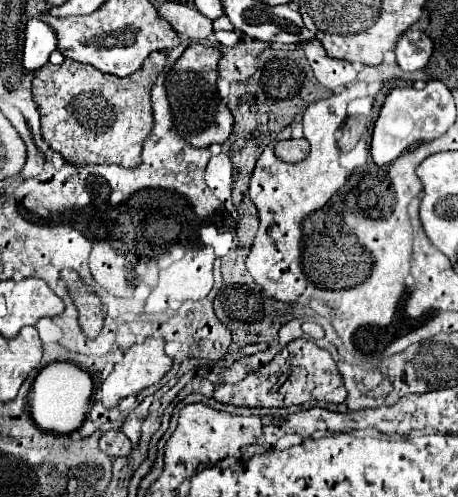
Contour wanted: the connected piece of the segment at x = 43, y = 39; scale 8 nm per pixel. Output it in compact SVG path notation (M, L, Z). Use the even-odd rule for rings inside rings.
M39 17L29 19L25 29L25 55L23 55L23 67L25 71L39 71L47 61L49 55L57 47L57 37L53 31L49 31L49 25L45 25Z

